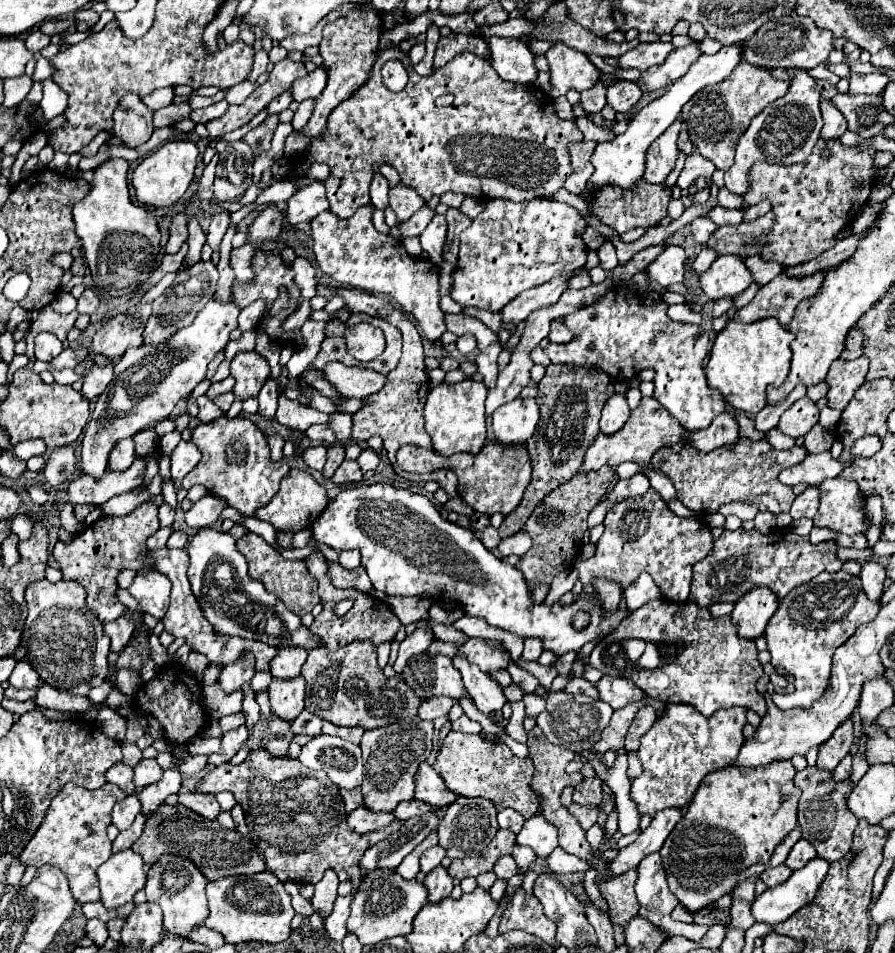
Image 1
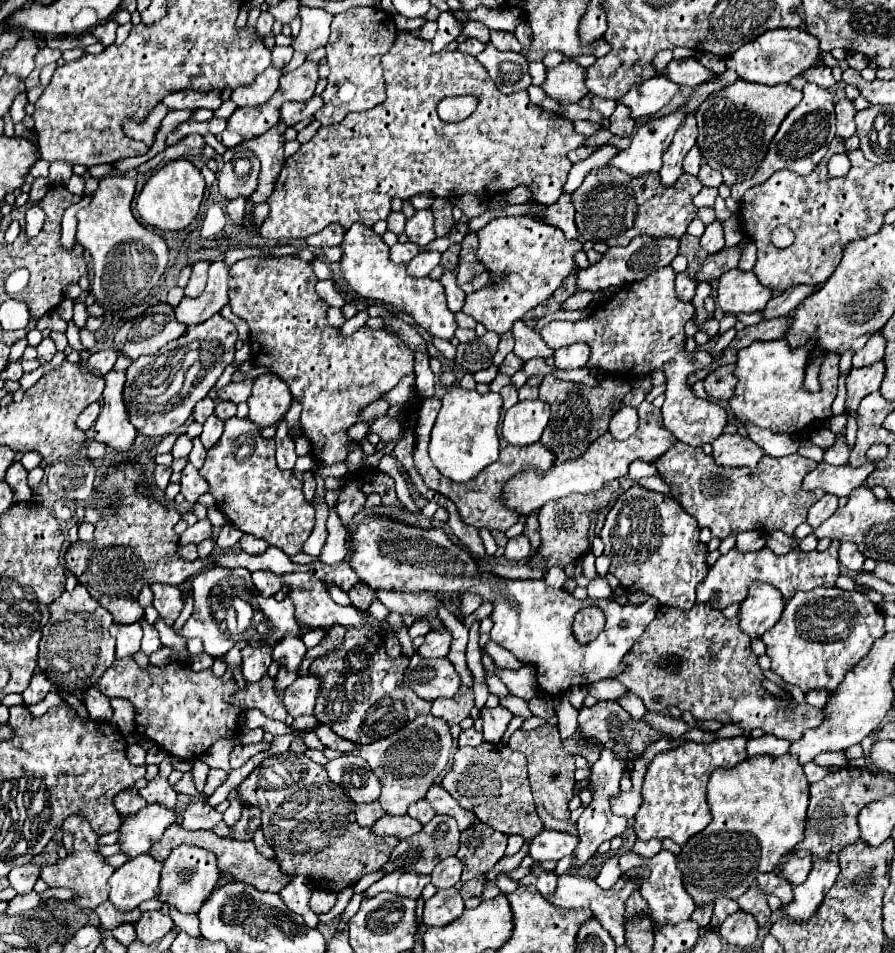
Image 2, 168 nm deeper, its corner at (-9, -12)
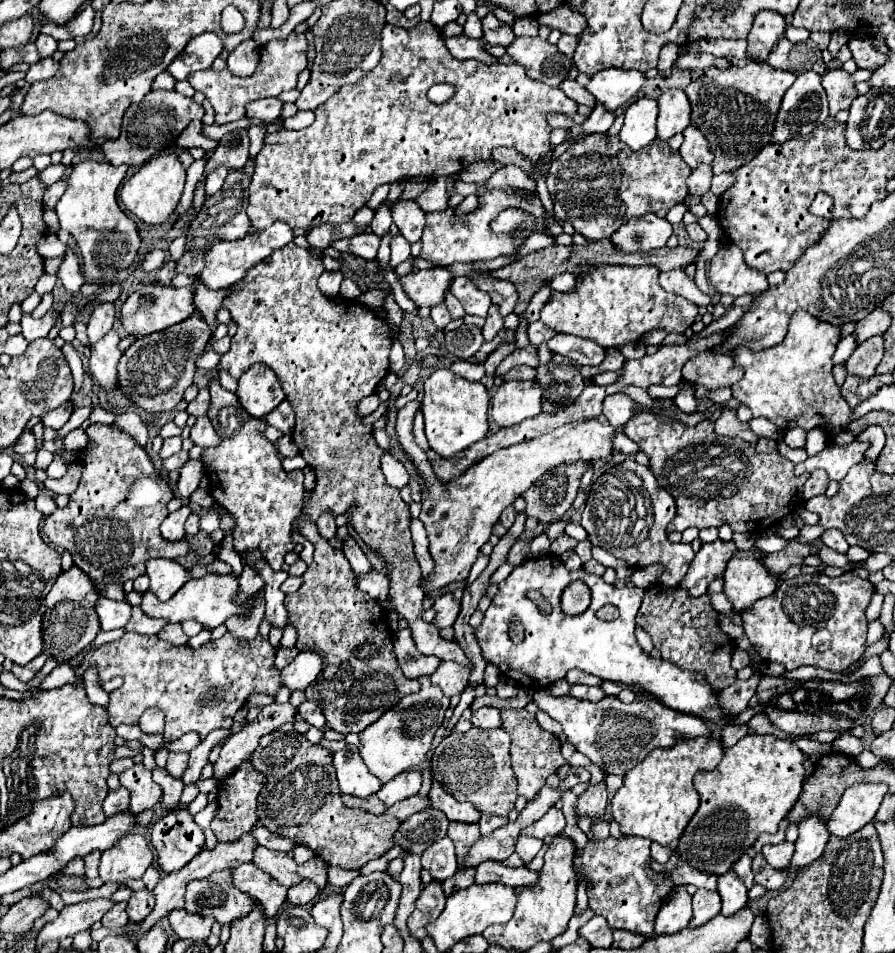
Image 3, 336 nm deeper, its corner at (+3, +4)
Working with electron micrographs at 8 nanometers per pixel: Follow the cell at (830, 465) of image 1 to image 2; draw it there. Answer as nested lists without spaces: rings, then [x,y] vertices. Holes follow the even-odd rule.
[[[820,462],[812,472],[806,474],[802,480],[804,490],[824,490],[834,496],[848,496],[850,490],[862,486],[866,476],[872,472],[874,464],[866,462],[858,468],[846,464],[846,466],[832,466],[826,462]]]

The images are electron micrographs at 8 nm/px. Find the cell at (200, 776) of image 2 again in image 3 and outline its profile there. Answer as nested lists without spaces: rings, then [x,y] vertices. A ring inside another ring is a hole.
[[[170,752],[166,770],[168,770],[172,776],[180,778],[180,772],[184,772],[186,766],[188,766],[188,754],[186,754],[186,752]]]

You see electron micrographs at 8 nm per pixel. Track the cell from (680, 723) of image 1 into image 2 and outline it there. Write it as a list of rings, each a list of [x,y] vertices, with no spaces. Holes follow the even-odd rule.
[[[718,738],[714,742],[698,744],[698,742],[682,742],[674,750],[666,750],[654,756],[654,760],[648,764],[648,772],[642,786],[642,806],[638,814],[634,816],[634,830],[640,840],[650,838],[672,838],[680,846],[694,836],[696,832],[704,830],[708,822],[712,820],[710,808],[706,804],[706,784],[712,774],[712,770],[724,766],[732,768],[740,762],[744,762],[746,756],[746,738]]]

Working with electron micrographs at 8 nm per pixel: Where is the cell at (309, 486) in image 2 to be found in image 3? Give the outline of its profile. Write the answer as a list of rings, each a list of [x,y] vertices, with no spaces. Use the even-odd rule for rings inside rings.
[[[300,522],[300,528],[304,528],[306,540],[314,544],[314,562],[308,566],[304,578],[304,588],[300,588],[294,594],[288,594],[284,604],[288,610],[288,624],[296,628],[298,634],[298,650],[312,650],[322,656],[324,660],[324,670],[320,676],[306,688],[308,700],[314,700],[316,704],[322,706],[324,716],[328,720],[328,726],[336,732],[348,734],[356,732],[360,734],[366,730],[372,722],[376,722],[386,710],[396,706],[400,698],[406,694],[418,692],[420,682],[418,680],[408,680],[400,666],[396,664],[396,656],[392,652],[392,630],[388,626],[388,616],[382,610],[380,602],[370,598],[368,594],[360,592],[356,588],[354,572],[348,568],[348,560],[344,560],[342,550],[334,550],[318,532],[316,524],[304,524]]]

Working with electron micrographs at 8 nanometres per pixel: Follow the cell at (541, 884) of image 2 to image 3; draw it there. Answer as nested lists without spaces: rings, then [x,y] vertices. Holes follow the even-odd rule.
[[[520,836],[516,842],[516,854],[524,860],[524,864],[528,864],[542,848],[542,840],[538,838],[530,838],[530,836]]]

